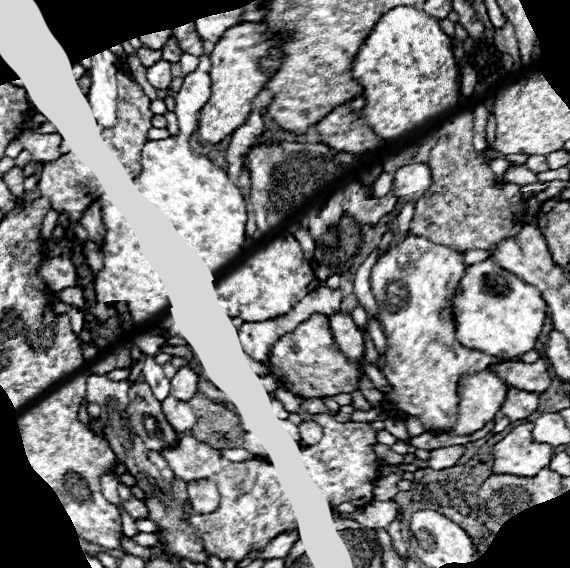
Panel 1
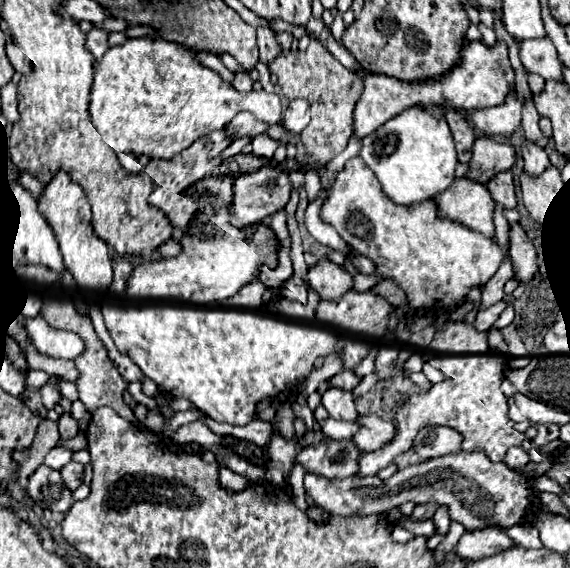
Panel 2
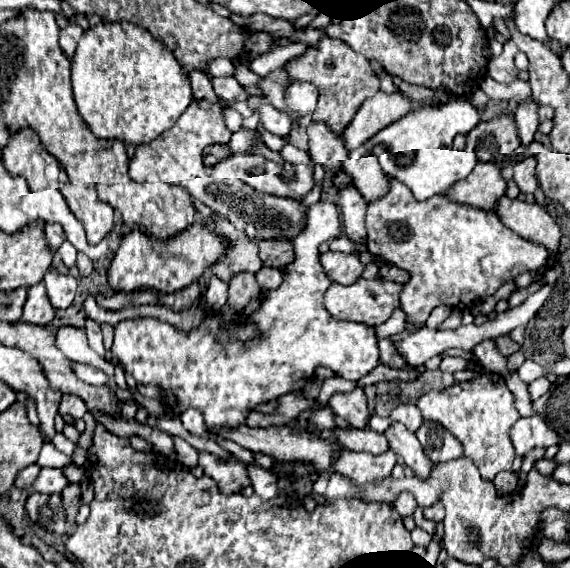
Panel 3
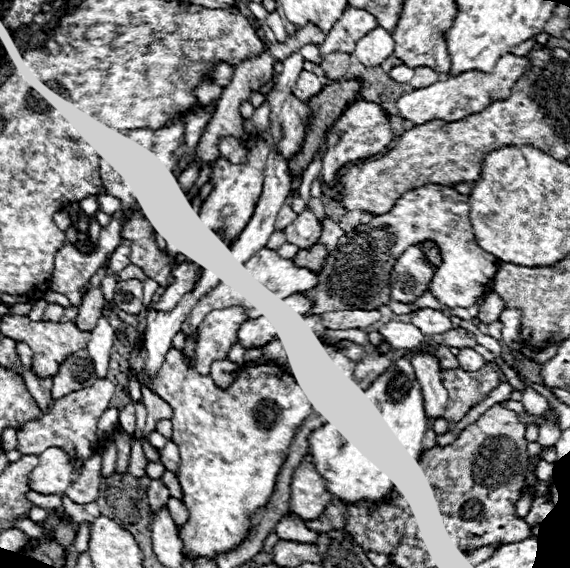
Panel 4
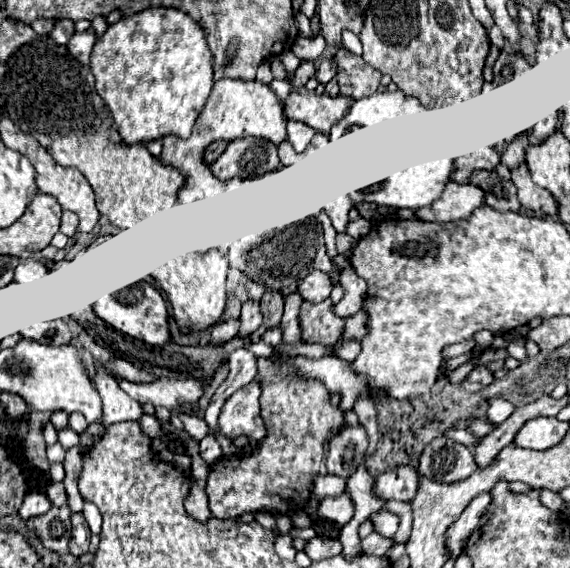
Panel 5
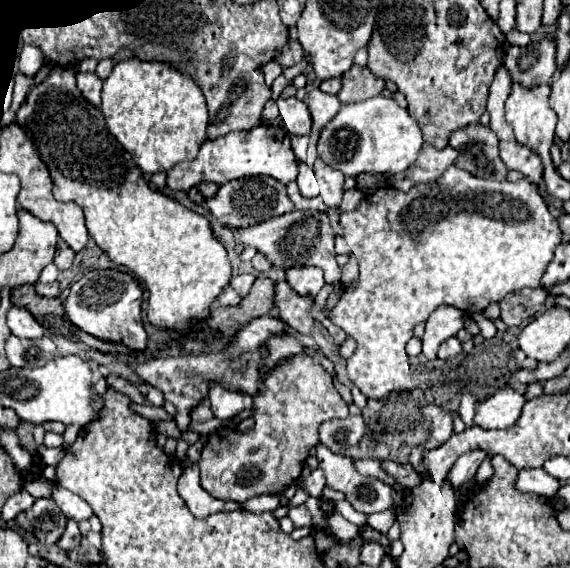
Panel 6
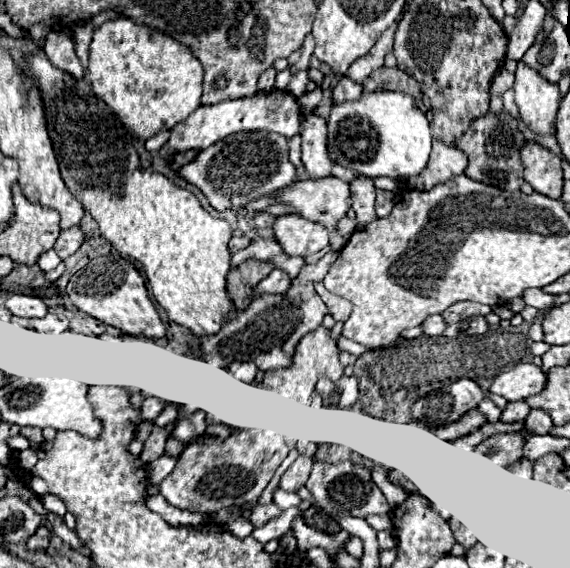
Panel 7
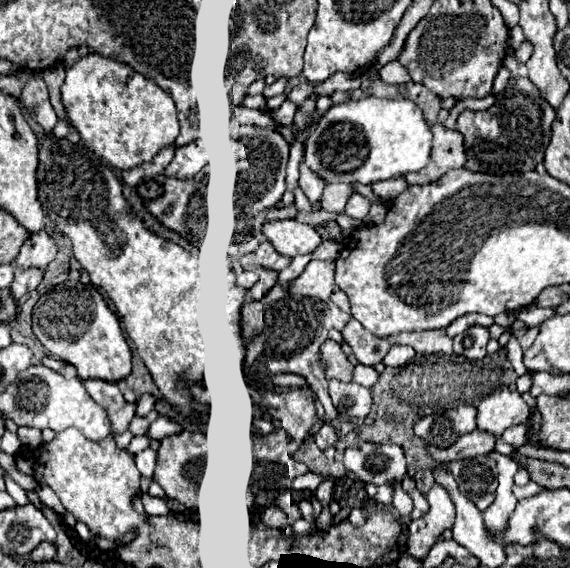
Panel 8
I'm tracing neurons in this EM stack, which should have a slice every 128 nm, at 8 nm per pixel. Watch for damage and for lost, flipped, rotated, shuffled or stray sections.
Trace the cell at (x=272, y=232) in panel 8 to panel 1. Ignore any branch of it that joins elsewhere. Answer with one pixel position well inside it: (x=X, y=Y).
(x=345, y=332)

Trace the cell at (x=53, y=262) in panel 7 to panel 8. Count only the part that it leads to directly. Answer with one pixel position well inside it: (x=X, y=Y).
(x=4, y=276)

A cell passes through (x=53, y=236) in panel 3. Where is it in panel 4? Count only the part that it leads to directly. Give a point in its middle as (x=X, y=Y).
(x=423, y=78)

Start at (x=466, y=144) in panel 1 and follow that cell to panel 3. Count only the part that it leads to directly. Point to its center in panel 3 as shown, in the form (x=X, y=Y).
(x=347, y=80)

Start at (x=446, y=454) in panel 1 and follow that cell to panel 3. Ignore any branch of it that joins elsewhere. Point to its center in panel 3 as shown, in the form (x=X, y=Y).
(x=529, y=219)

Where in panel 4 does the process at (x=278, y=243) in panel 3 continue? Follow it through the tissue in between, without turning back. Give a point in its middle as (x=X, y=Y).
(x=312, y=257)

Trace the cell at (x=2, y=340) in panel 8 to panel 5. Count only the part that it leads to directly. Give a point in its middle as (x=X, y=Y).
(x=31, y=274)

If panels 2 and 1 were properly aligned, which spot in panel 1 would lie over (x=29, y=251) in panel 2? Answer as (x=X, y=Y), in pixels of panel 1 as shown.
(x=207, y=28)

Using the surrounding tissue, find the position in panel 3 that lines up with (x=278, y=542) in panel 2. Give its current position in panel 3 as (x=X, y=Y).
(x=290, y=543)

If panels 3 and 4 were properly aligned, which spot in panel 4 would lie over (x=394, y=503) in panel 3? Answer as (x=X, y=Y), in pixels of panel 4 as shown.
(x=40, y=302)

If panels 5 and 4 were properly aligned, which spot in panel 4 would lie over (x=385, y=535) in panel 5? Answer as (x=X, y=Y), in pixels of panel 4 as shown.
(x=53, y=296)

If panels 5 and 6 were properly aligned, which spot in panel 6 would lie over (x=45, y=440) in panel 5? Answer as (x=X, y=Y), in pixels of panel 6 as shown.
(x=34, y=445)

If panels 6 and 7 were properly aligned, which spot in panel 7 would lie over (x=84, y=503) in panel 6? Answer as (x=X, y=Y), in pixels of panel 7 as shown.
(x=56, y=500)

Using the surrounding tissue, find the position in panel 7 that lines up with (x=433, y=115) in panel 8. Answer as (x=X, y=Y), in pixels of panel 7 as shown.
(x=428, y=116)

